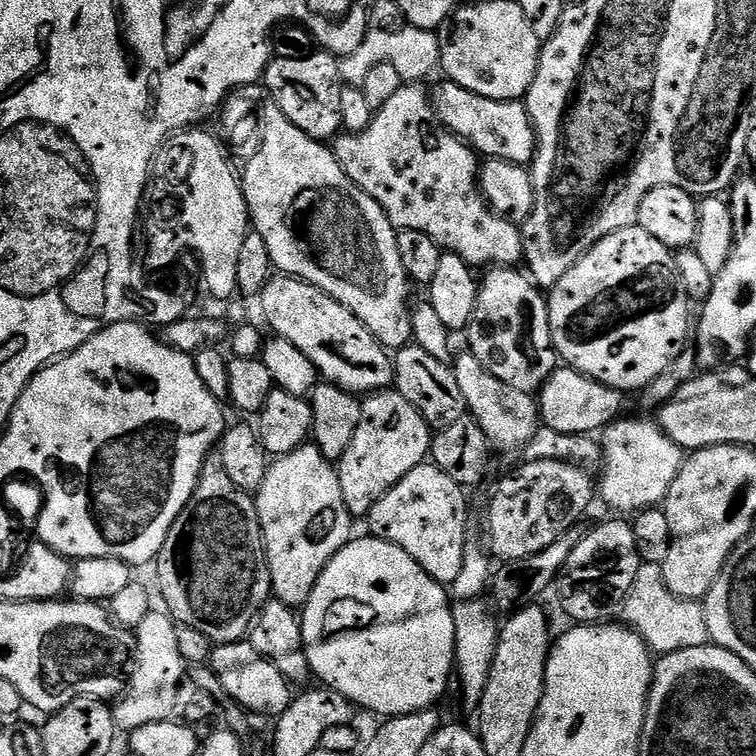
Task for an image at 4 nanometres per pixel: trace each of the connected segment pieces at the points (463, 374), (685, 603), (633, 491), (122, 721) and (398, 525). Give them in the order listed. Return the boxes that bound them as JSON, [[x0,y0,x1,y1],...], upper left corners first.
[[454,350,538,452],[622,563,710,656],[598,418,686,514],[112,610,186,734],[366,464,470,586]]

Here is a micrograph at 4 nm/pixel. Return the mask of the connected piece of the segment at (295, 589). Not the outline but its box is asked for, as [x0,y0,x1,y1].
[254,442,354,610]

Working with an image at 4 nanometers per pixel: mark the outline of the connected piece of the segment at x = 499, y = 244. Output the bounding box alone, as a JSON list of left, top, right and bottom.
[331,82,524,270]

